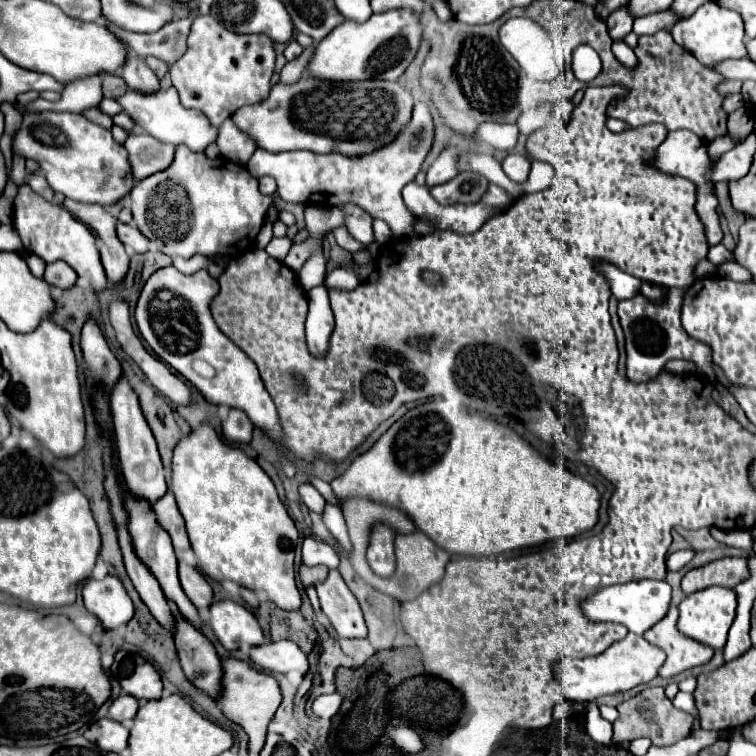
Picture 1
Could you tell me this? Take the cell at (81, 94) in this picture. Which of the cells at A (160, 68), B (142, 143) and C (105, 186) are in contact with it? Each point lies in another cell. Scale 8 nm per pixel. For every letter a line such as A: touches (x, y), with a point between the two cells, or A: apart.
A: apart
B: apart
C: touches (57, 112)

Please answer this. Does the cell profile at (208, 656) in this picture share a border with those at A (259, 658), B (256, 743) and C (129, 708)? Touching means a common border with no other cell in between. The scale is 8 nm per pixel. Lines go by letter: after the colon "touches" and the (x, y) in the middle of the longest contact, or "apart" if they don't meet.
A: apart
B: touches (221, 679)
C: apart

